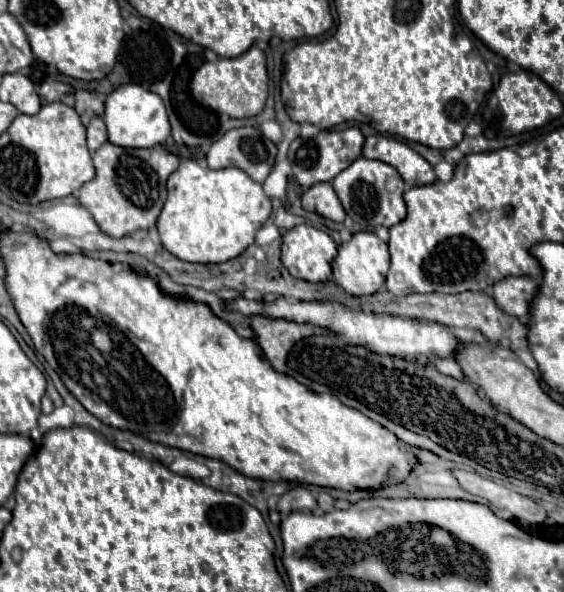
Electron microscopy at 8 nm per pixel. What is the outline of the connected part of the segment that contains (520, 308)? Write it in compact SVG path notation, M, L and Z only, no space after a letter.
M527 275L521 277L505 277L493 283L493 301L499 309L509 315L523 317L529 311L529 303L537 291L537 281Z

